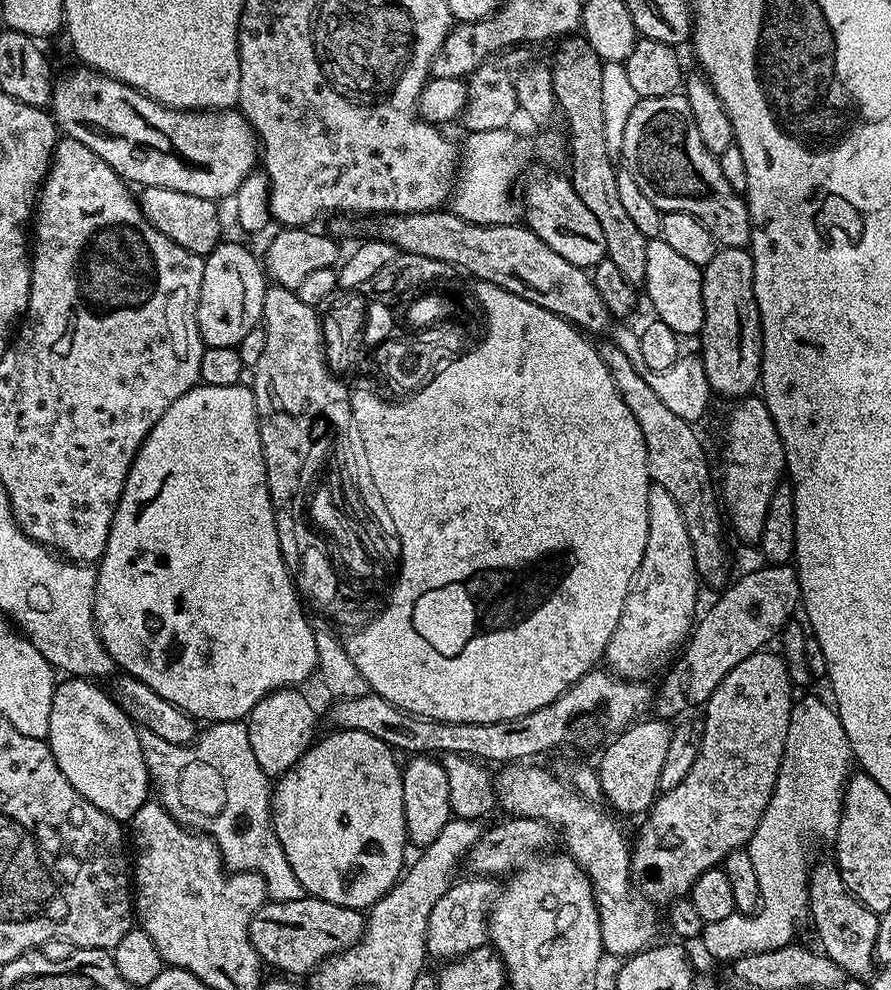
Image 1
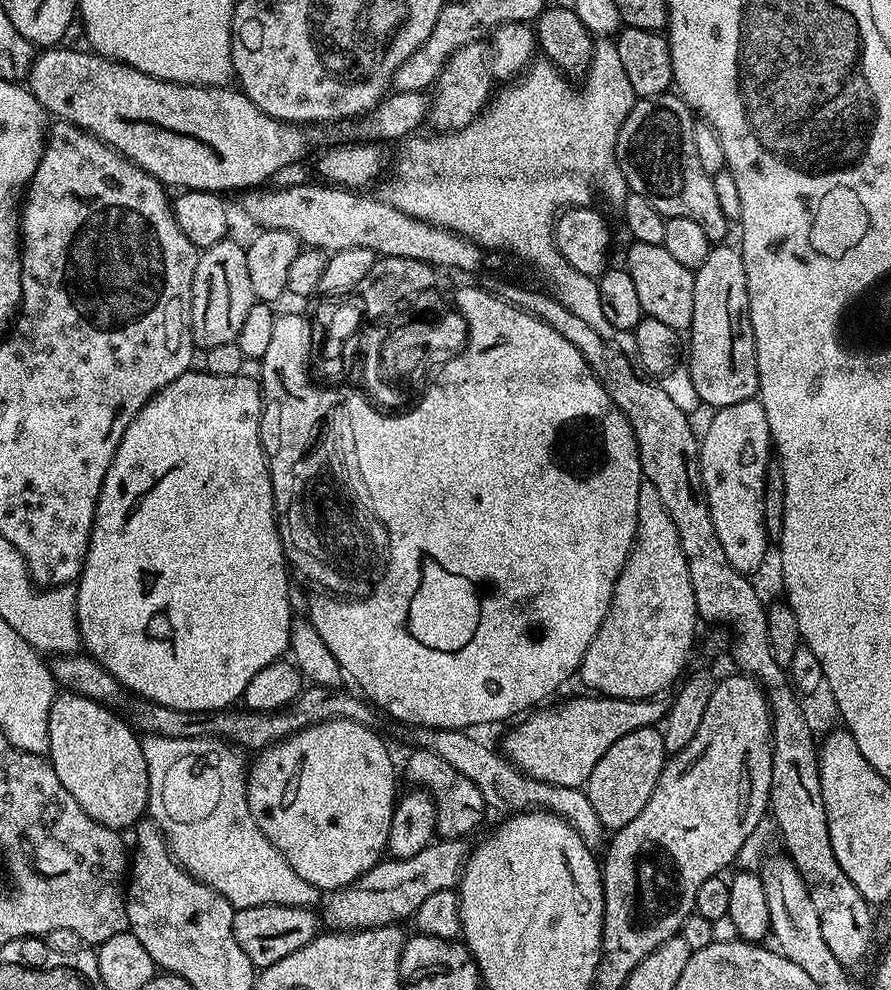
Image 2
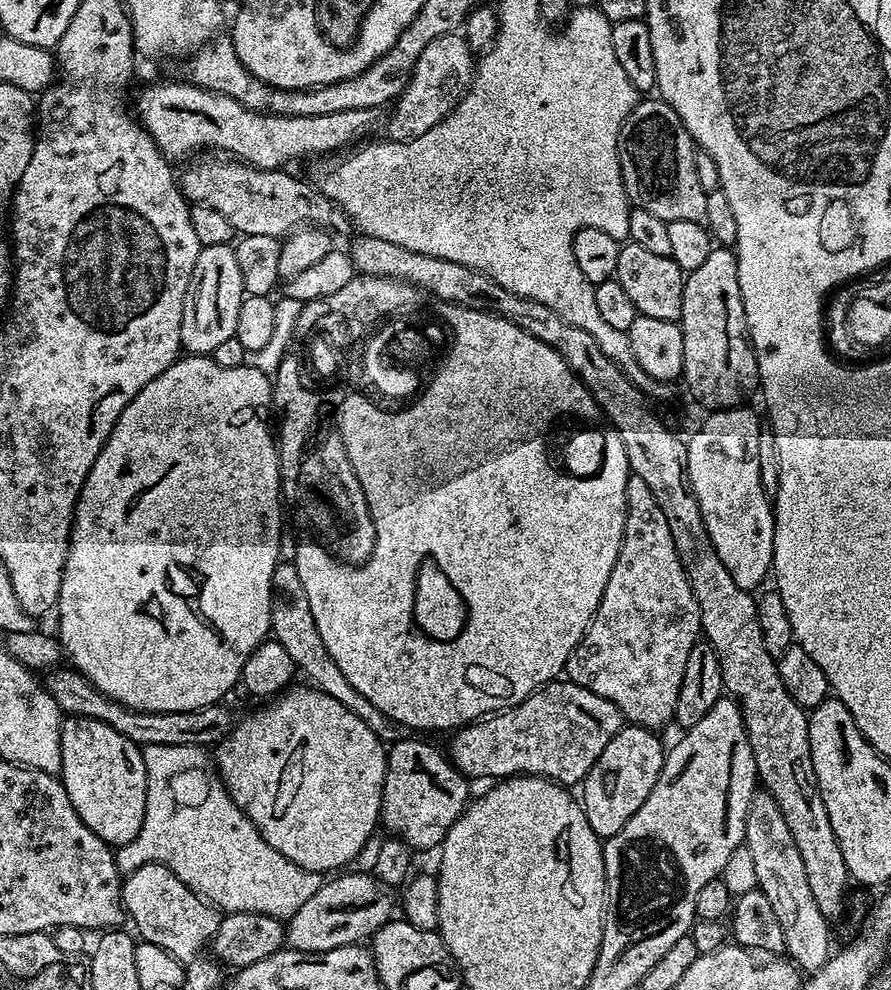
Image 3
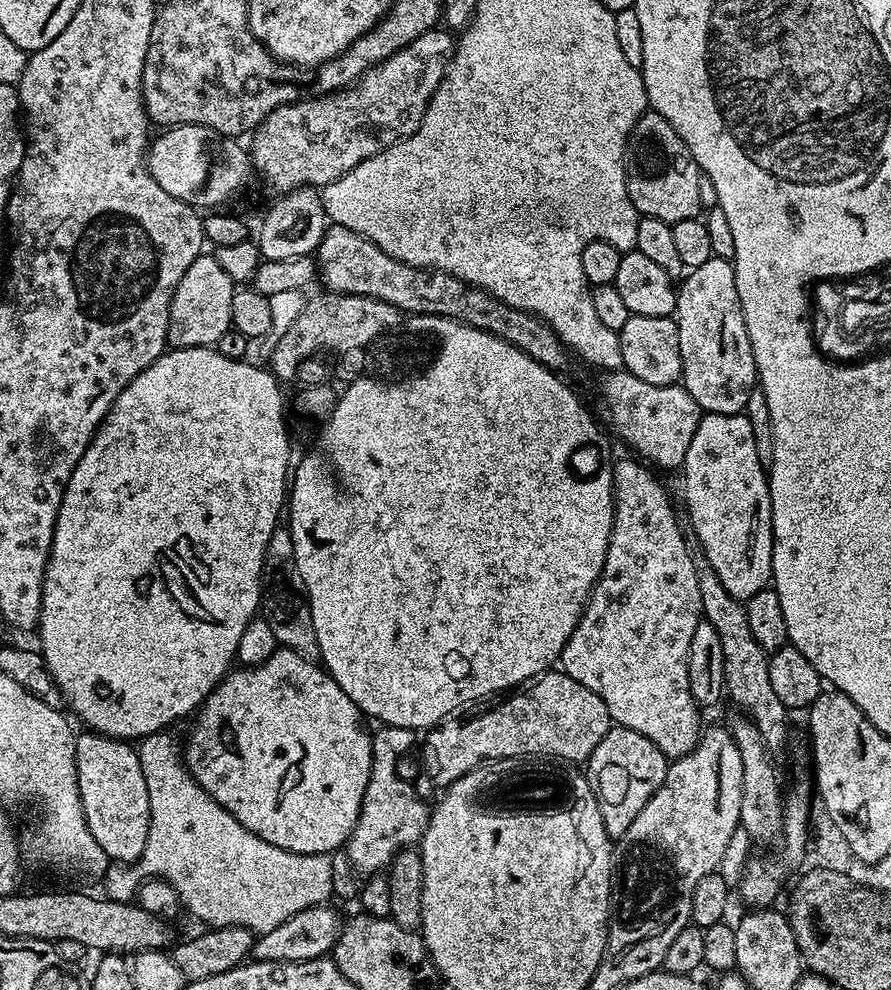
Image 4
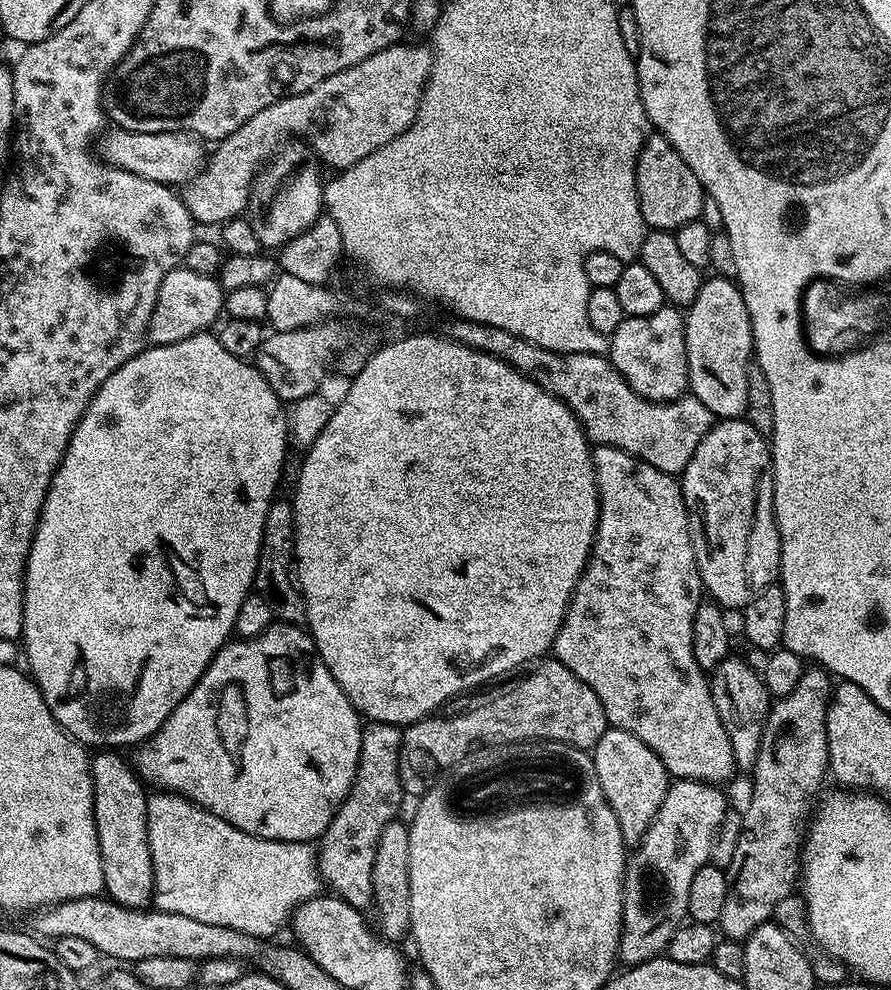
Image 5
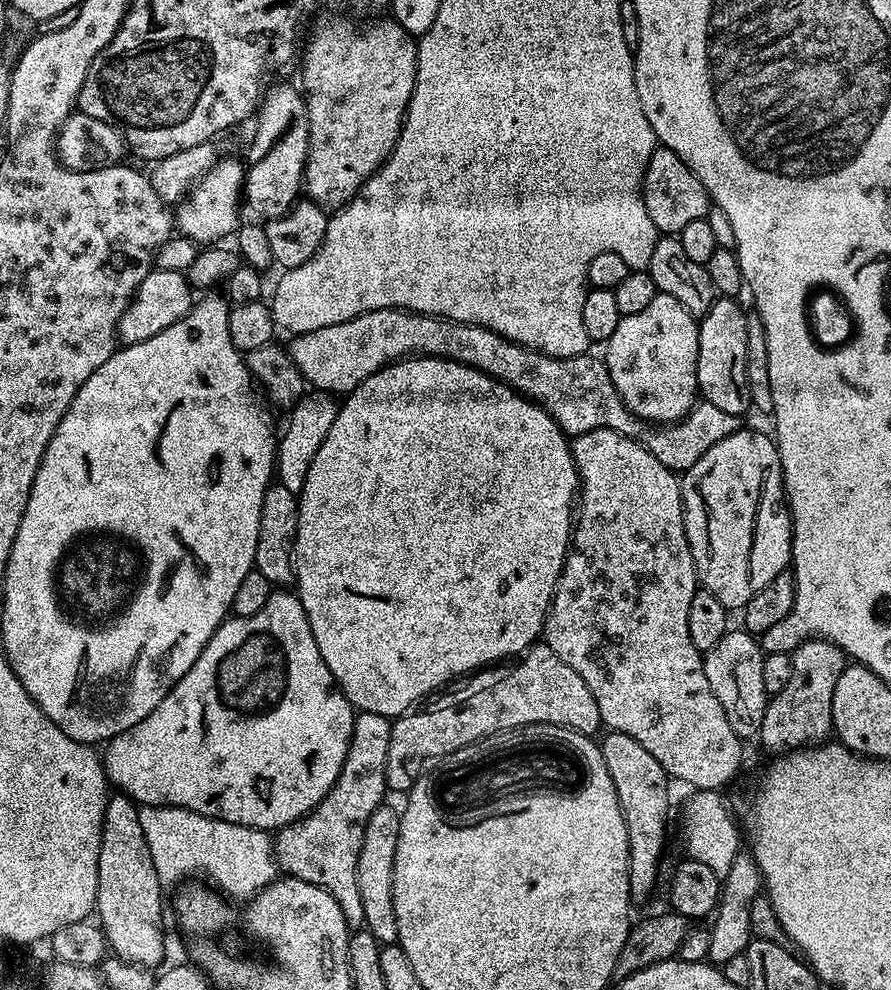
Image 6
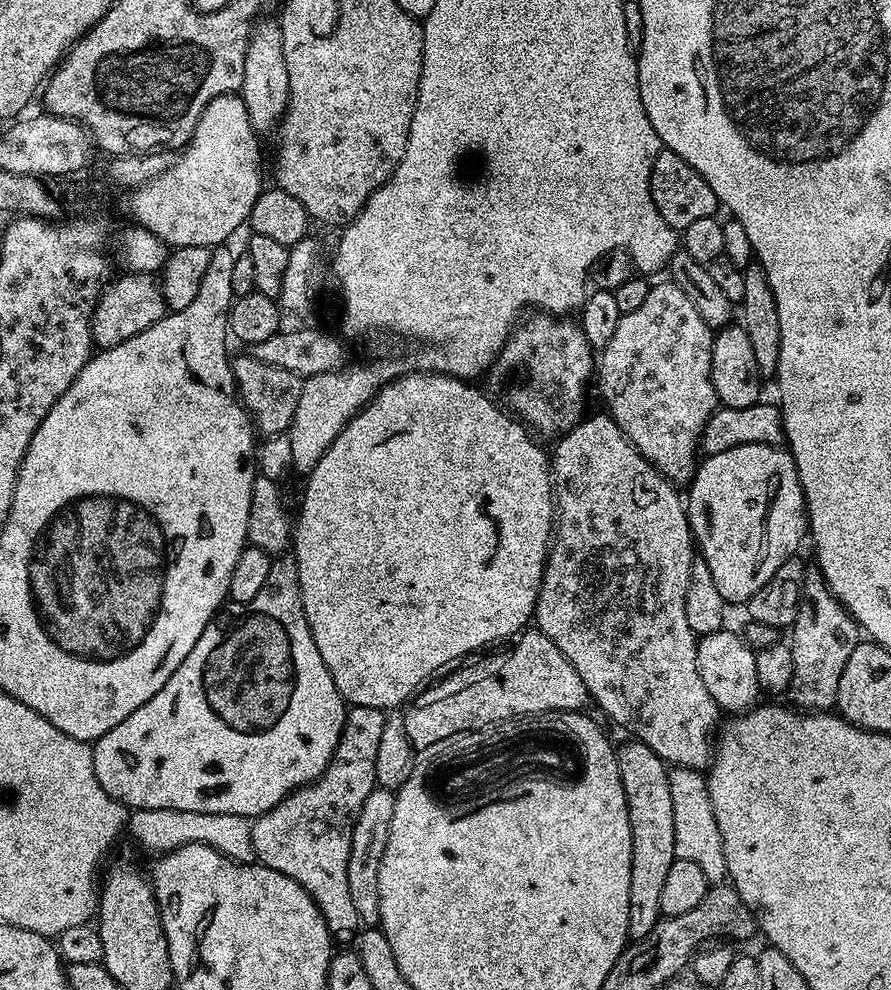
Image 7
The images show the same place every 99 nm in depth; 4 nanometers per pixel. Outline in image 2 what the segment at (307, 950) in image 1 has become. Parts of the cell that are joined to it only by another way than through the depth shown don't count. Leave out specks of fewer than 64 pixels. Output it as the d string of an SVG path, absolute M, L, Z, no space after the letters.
M277 904L238 908L234 914L234 939L257 970L274 966L274 962L282 962L282 958L286 958L286 954L294 954L294 950L302 950L302 946L317 936L318 916L314 913L312 908Z

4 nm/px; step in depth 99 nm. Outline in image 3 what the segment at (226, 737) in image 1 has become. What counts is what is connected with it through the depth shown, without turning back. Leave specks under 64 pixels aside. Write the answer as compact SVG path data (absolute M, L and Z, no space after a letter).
M143 745L146 762L146 814L142 830L129 844L115 849L116 865L121 874L138 870L143 864L161 864L176 875L186 887L207 900L221 913L253 912L283 921L292 916L316 893L322 883L321 873L304 872L290 862L270 842L258 834L254 822L242 814L220 781L213 757L207 747Z

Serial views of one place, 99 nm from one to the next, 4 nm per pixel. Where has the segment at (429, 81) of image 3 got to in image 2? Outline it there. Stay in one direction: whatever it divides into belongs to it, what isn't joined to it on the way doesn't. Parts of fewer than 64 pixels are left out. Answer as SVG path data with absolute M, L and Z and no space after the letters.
M483 43L467 44L444 63L444 69L440 71L440 77L430 92L430 107L428 109L427 123L433 124L437 133L457 132L484 111L489 100L494 95L494 79L487 69L487 50Z

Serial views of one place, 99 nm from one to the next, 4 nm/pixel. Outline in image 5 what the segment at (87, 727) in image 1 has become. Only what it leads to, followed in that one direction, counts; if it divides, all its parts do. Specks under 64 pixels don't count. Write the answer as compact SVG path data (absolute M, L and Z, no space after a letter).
M100 750L91 757L92 782L94 784L94 822L98 826L98 850L102 854L104 892L107 899L126 908L147 909L154 900L154 870L148 845L148 798L149 793L133 765L120 757L116 750Z

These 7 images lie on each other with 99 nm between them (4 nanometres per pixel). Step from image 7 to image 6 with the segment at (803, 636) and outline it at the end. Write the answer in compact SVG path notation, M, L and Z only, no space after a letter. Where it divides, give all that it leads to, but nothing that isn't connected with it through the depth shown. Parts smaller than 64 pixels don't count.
M813 638L790 653L790 678L783 690L771 693L758 741L771 754L787 754L827 741L832 732L834 686L846 667L844 651L828 640Z

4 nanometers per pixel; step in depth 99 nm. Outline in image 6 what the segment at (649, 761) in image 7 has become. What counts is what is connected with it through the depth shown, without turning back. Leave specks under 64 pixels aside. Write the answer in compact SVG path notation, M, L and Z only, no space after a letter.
M609 731L605 740L599 741L606 770L614 778L614 790L626 822L628 839L628 877L633 901L644 900L656 888L660 876L660 859L664 856L664 843L668 840L668 784L670 777L662 770L658 758L646 746L634 742L630 734Z

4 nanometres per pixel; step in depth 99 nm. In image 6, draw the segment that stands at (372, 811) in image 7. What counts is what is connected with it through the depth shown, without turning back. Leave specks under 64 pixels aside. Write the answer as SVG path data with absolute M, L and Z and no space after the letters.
M391 803L381 804L374 814L370 814L370 822L366 822L366 834L362 836L362 850L358 854L358 894L362 897L362 914L364 928L380 945L394 944L398 938L398 918L394 918L394 854L398 850L398 826L400 812L392 809Z

